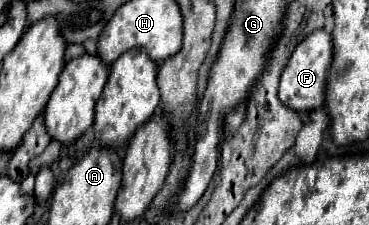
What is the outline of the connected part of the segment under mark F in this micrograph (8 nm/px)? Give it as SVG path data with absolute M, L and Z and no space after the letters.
M317 29L299 47L295 47L285 71L281 73L279 83L279 101L293 109L293 111L309 111L319 109L325 105L325 91L327 91L327 73L333 63L333 41L331 33L325 29Z

